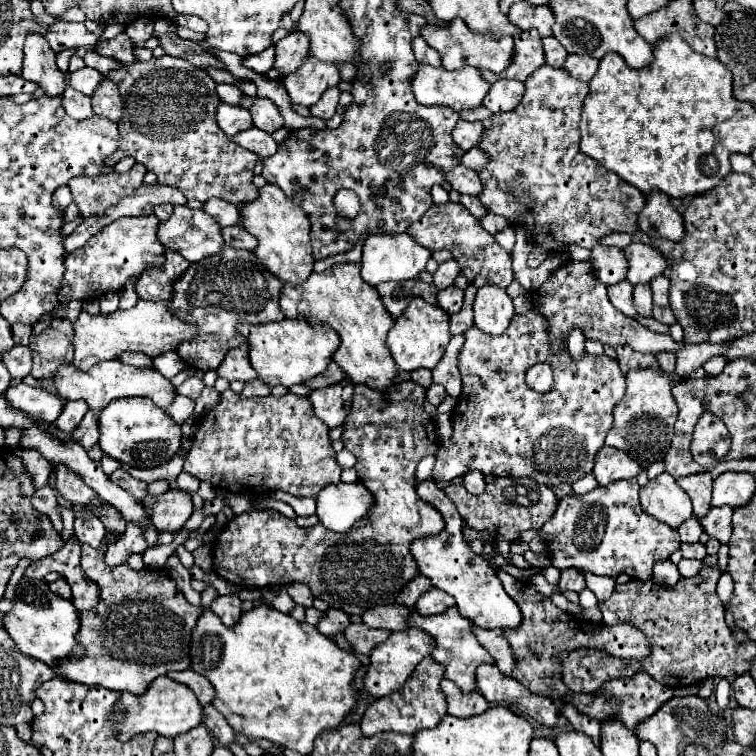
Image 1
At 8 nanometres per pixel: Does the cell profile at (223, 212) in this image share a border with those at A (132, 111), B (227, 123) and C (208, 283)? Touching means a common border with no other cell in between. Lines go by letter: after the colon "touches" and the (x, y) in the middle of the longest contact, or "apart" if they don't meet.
A: touches (222, 199)
B: apart
C: apart

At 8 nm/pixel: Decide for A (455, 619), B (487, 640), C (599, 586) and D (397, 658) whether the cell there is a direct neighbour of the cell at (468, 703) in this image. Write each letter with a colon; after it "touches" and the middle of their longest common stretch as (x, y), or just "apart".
A: touches (458, 686)
B: apart
C: apart
D: apart

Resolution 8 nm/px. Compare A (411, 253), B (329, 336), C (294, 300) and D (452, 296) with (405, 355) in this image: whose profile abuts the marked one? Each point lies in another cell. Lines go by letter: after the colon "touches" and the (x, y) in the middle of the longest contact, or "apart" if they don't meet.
A: apart
B: apart
C: touches (388, 347)
D: touches (443, 308)

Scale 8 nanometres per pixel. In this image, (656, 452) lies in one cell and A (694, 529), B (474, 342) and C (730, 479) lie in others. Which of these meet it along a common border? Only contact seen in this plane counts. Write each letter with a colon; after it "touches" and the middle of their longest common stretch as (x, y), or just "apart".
A: apart
B: touches (614, 406)
C: apart

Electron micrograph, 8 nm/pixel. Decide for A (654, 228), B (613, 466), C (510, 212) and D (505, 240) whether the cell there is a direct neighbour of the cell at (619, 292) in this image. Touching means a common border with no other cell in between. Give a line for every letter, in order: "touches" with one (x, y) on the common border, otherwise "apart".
A: apart
B: apart
C: apart
D: apart

